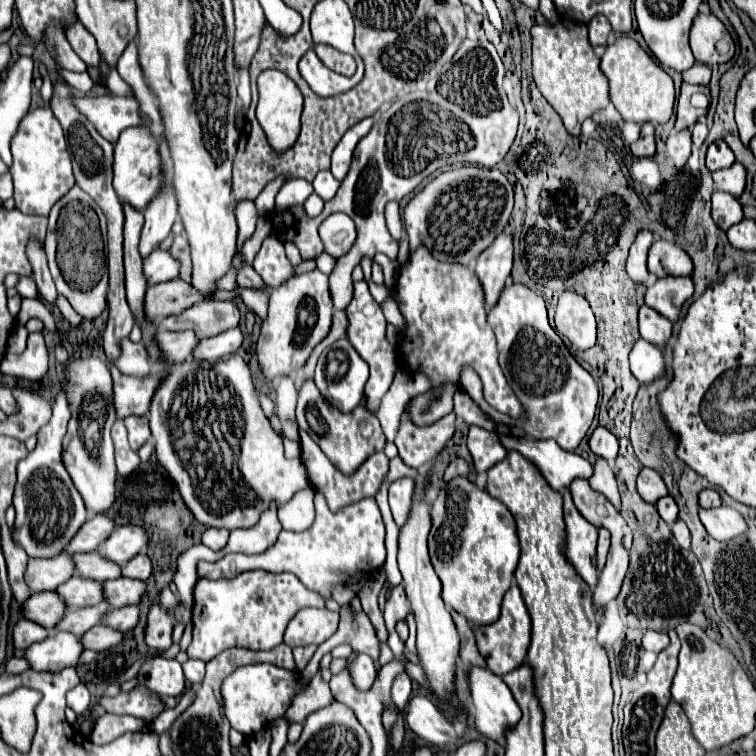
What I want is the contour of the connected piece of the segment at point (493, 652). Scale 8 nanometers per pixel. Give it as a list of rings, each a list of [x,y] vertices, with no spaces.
[[[512,585],[508,589],[508,593],[504,595],[502,613],[500,613],[498,621],[494,621],[492,625],[474,627],[474,635],[476,635],[476,645],[478,645],[480,655],[484,657],[488,669],[496,675],[502,677],[526,661],[528,641],[530,641],[530,613],[526,611],[526,605],[524,605],[518,585]]]

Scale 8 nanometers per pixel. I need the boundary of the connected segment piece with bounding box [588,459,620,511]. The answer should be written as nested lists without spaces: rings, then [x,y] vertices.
[[[598,459],[598,463],[594,465],[594,475],[588,481],[592,489],[596,489],[598,493],[604,493],[604,497],[608,497],[612,505],[616,505],[616,511],[620,511],[620,493],[616,487],[616,477],[604,459]]]

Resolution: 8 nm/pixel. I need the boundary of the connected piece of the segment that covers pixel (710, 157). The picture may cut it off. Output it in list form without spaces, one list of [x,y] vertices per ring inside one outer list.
[[[714,141],[708,145],[708,153],[706,153],[706,167],[710,171],[718,171],[718,169],[726,169],[734,163],[734,153],[732,149],[728,149],[728,145],[724,145],[724,141]]]

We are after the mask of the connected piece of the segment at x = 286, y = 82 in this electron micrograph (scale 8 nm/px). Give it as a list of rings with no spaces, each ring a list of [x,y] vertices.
[[[264,71],[257,79],[259,100],[256,117],[262,129],[266,131],[266,139],[276,153],[284,153],[294,143],[300,133],[300,115],[303,110],[303,96],[296,83],[280,71]]]

